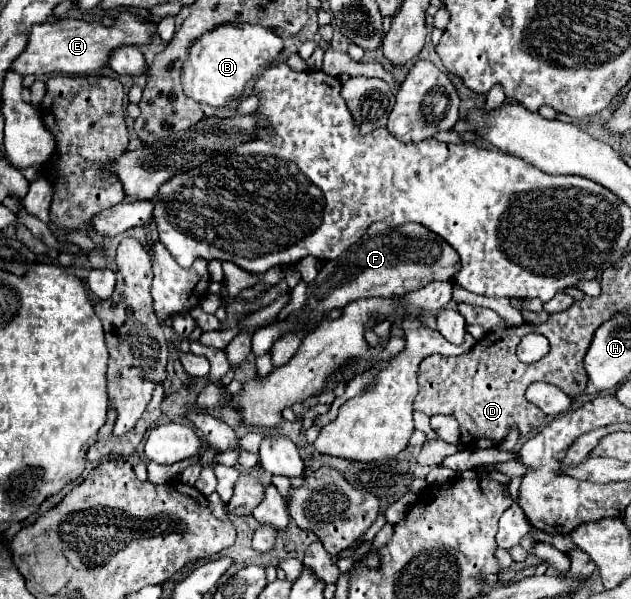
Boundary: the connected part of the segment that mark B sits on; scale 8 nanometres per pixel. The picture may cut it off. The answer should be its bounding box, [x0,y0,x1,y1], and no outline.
[181,25,283,107]

